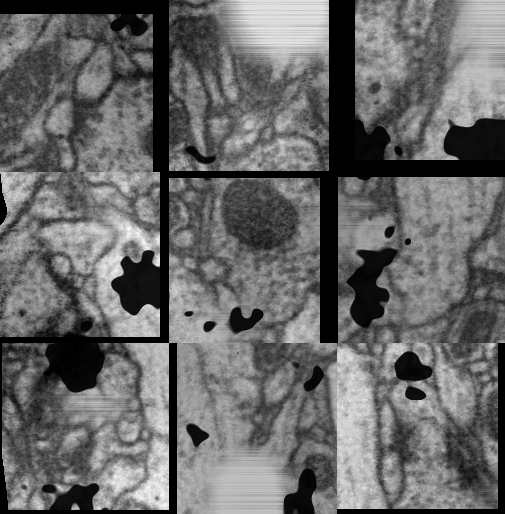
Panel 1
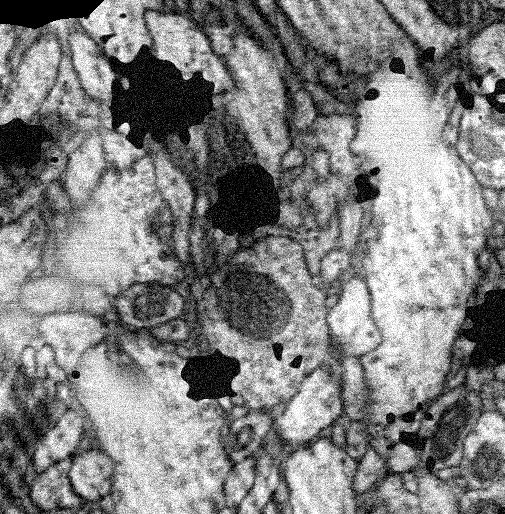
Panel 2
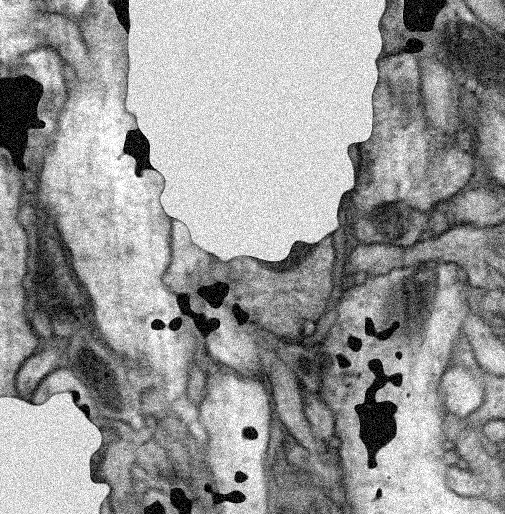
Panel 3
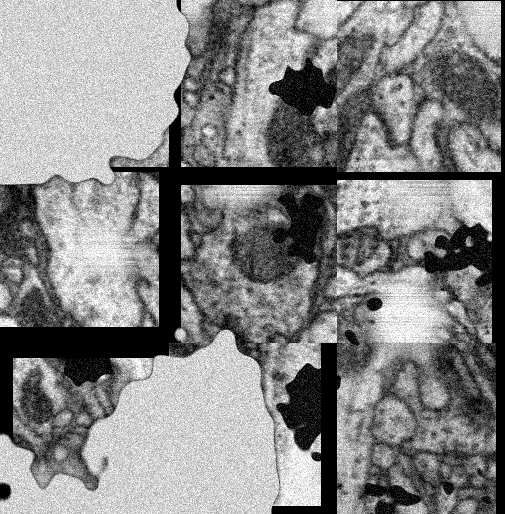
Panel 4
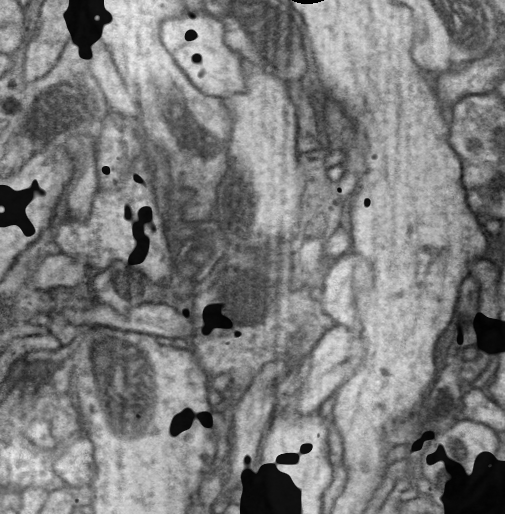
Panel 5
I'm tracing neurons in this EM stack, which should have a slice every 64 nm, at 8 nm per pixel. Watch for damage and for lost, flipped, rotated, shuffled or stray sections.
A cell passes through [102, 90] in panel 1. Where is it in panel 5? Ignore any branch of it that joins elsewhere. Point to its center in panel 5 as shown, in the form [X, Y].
[79, 200]

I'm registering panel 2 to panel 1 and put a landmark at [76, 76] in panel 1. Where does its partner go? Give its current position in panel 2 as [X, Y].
[69, 152]

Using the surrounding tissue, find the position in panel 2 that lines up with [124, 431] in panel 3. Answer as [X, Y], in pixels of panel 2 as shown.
[434, 482]

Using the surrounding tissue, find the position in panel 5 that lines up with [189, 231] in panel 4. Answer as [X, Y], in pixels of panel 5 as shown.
[323, 286]

